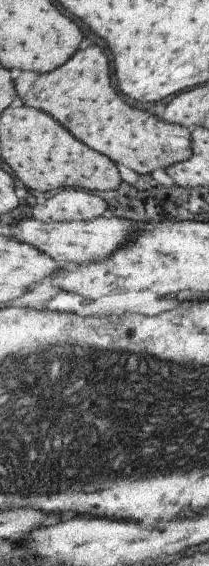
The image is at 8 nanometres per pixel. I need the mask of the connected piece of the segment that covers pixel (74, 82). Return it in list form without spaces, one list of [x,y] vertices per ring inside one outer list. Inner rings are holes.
[[[99,46],[87,48],[85,52],[81,50],[51,74],[21,72],[17,78],[17,92],[27,106],[53,114],[63,126],[69,126],[81,142],[139,174],[153,174],[157,168],[169,168],[171,164],[193,156],[192,129],[169,124],[155,114],[149,114],[147,128],[147,112],[133,108],[125,98],[121,98],[113,86],[109,56]]]

